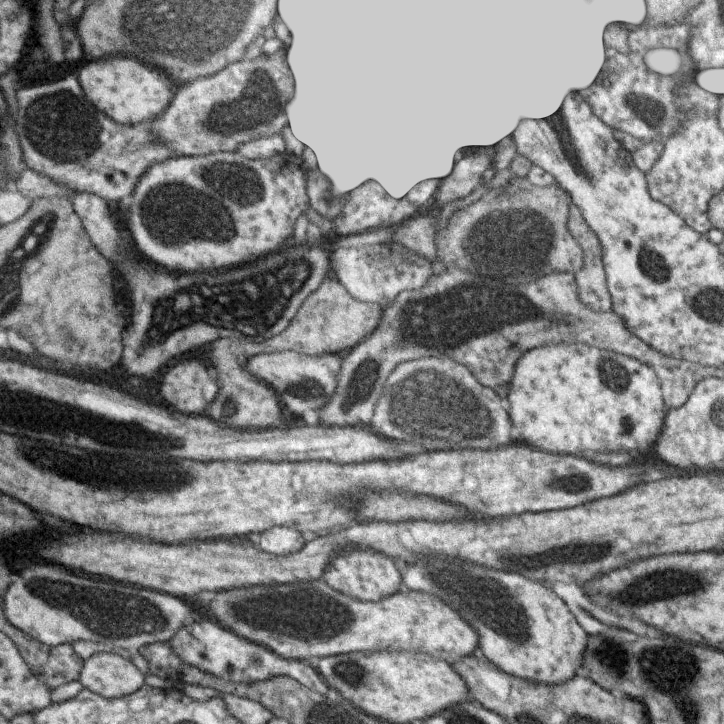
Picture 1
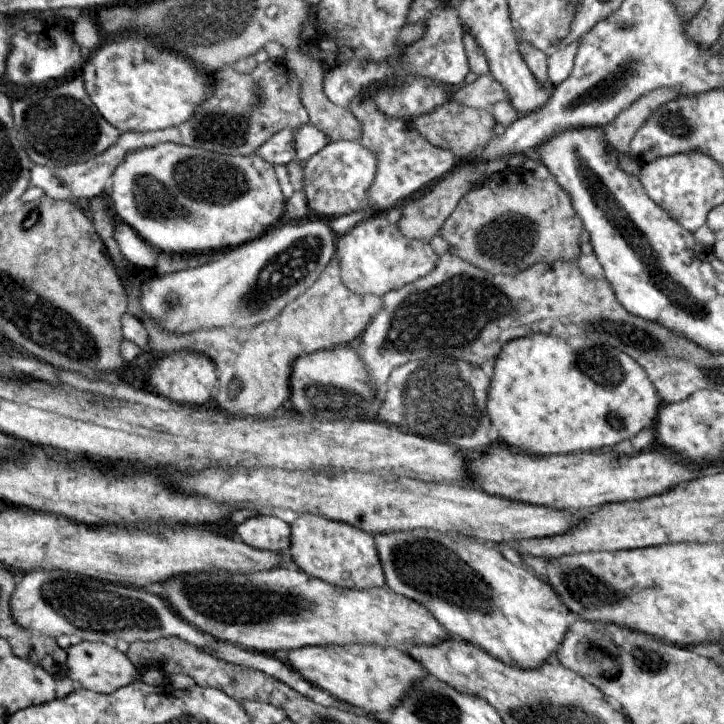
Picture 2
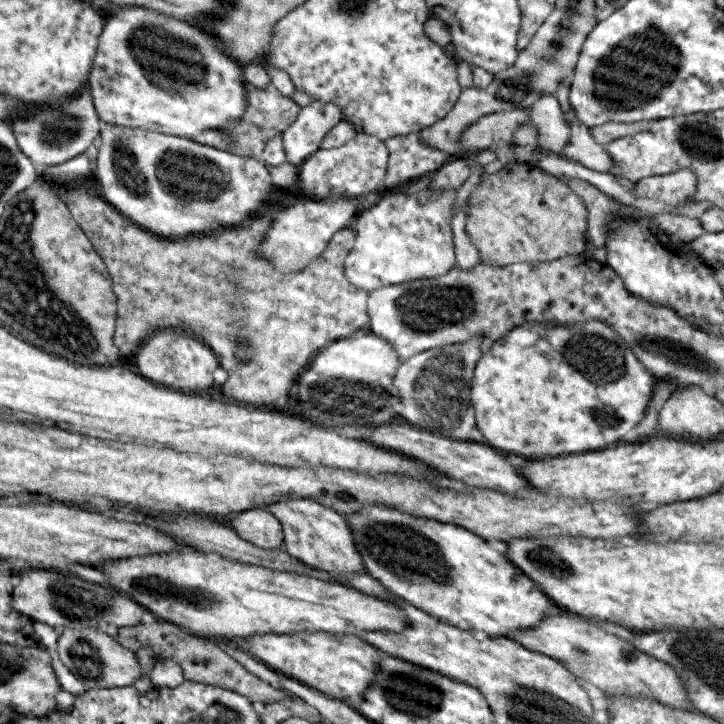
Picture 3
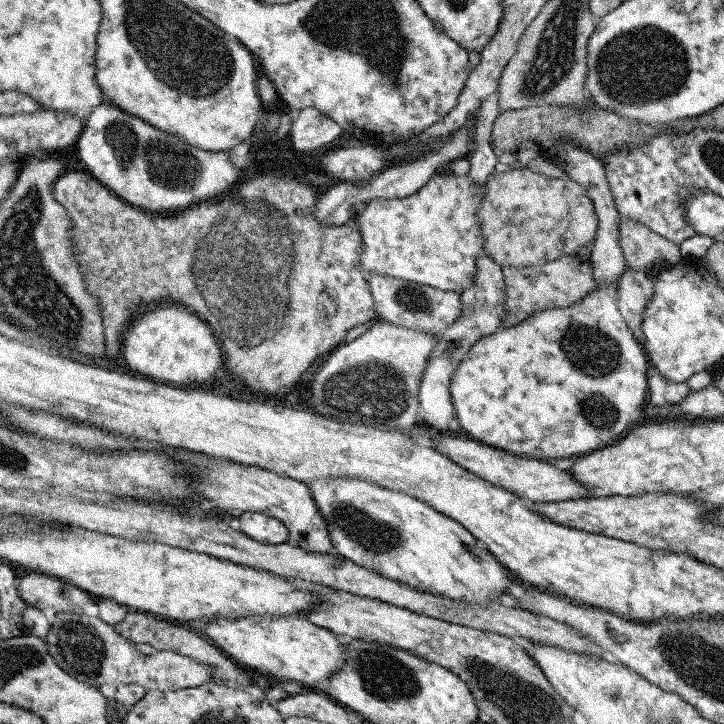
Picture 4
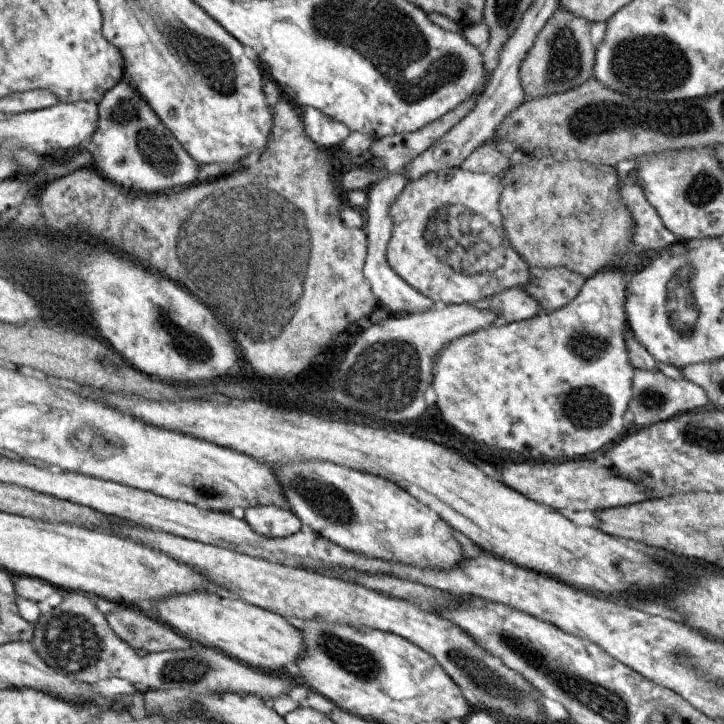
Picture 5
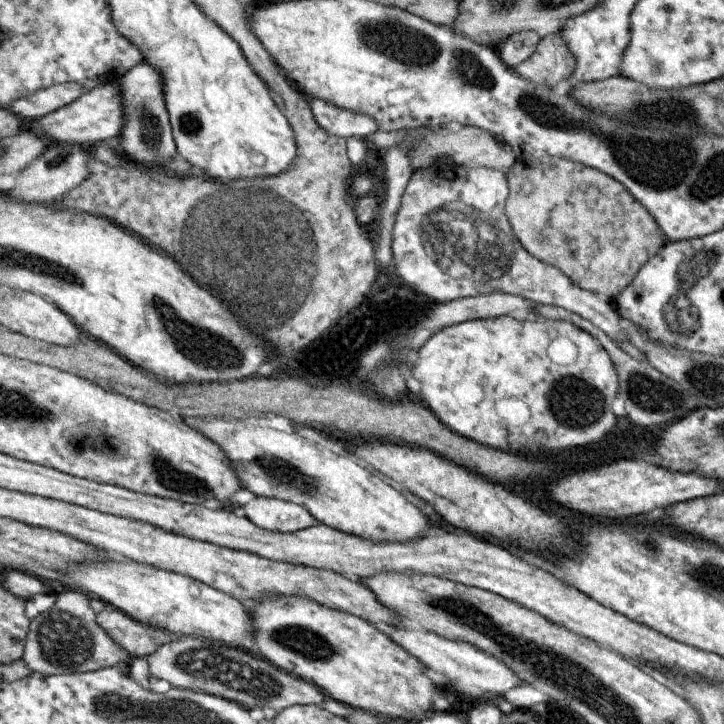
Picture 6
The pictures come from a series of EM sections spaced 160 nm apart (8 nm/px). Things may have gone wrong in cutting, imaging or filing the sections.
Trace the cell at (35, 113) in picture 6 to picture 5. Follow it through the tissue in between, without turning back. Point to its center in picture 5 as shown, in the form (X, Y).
(35, 100)

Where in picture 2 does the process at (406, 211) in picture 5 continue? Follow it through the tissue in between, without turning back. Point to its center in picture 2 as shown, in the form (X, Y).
(374, 258)

